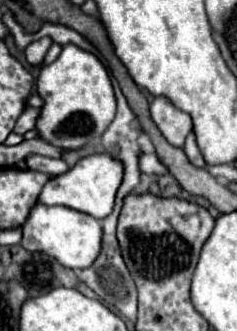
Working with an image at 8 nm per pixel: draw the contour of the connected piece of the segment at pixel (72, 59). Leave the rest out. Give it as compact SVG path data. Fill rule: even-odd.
M73 44L63 46L59 58L43 66L37 78L37 94L43 98L35 130L41 140L61 150L81 150L101 138L115 116L115 94L105 66L97 56Z

